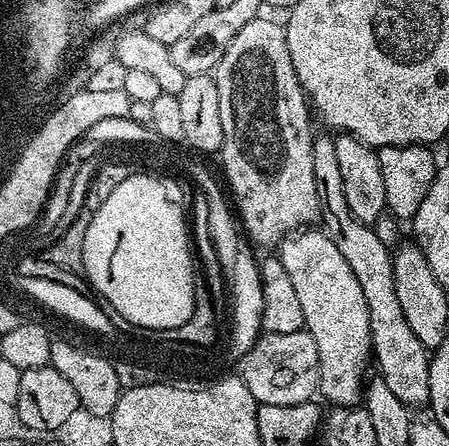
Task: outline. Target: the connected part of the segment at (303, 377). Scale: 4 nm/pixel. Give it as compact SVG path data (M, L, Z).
M304 329L290 331L290 335L261 332L238 364L238 376L246 383L250 395L254 395L257 405L293 405L317 396L318 347L314 347L314 339Z

